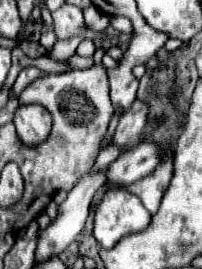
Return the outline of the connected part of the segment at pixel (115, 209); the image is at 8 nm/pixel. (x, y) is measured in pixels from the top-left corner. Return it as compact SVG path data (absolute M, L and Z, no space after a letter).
M108 189L102 197L102 201L96 207L96 219L94 219L94 237L104 249L112 249L122 237L144 231L152 221L152 215L144 209L142 201L128 193L126 189Z

